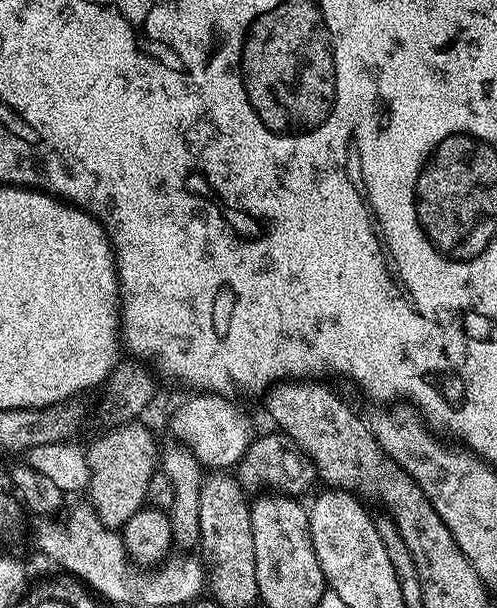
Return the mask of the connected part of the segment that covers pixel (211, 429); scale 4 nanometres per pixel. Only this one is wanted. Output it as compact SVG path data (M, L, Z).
M216 394L193 395L197 396L191 397L173 416L173 432L177 435L174 437L189 449L202 469L232 469L255 438L252 422L232 404L232 399Z

